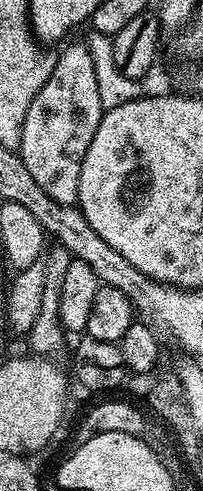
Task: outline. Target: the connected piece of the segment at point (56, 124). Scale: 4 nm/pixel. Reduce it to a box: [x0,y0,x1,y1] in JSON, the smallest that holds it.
[19,43,106,205]

